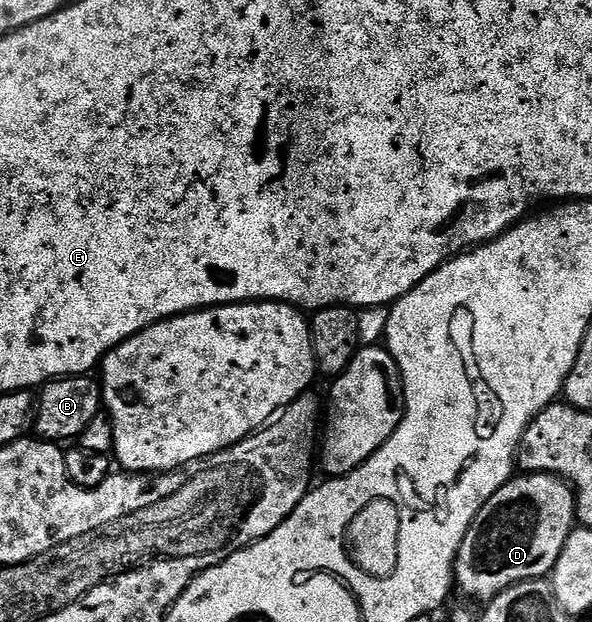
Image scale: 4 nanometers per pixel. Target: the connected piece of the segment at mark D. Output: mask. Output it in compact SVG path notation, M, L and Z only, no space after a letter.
M529 473L526 475L512 476L506 481L481 507L477 519L469 527L465 539L461 543L461 551L455 560L455 585L472 602L486 603L492 601L498 593L504 593L510 585L522 581L543 579L555 568L557 559L565 547L565 539L569 539L571 530L576 528L575 516L575 490L553 473Z

